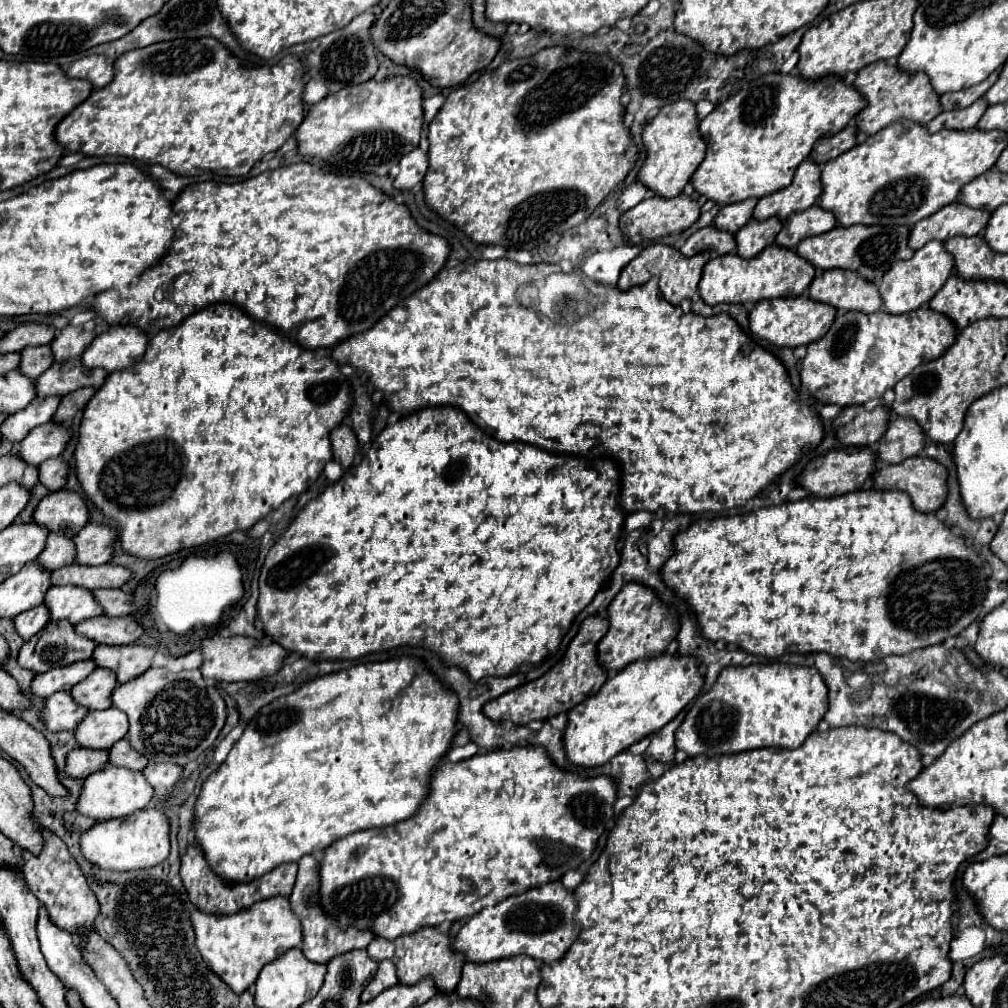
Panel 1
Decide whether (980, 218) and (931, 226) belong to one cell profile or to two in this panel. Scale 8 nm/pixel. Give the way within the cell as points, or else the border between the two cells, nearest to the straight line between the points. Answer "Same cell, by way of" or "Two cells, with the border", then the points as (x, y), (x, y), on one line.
Same cell, by way of (976, 215), (944, 229), (938, 235)

